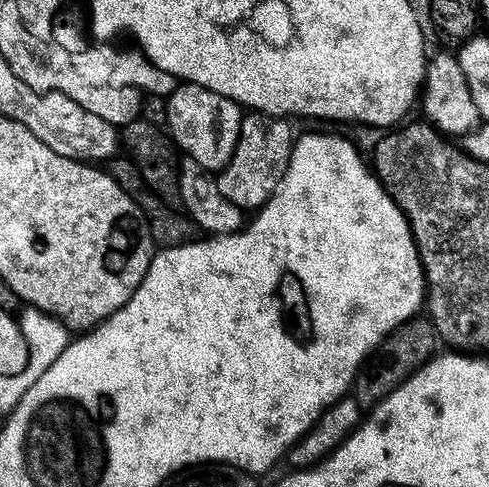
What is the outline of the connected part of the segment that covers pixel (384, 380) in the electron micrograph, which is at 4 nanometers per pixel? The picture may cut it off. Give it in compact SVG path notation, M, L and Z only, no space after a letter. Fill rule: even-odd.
M415 316L402 326L398 326L370 355L368 361L359 370L354 379L352 397L363 408L373 408L383 402L395 388L407 382L421 366L425 366L435 357L434 345L439 345L440 339L434 332L434 324L426 316Z

